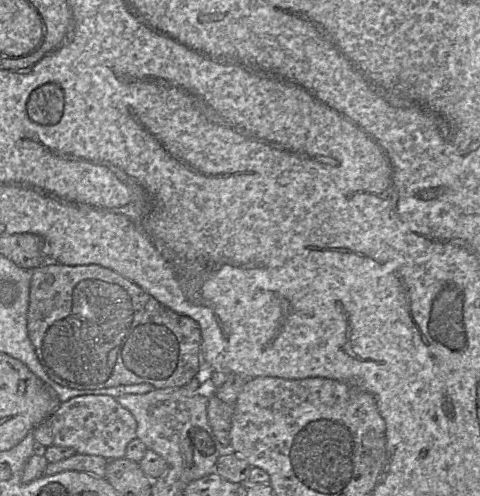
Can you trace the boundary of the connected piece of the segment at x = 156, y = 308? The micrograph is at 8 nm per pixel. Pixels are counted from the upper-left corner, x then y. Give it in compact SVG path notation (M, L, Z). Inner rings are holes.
M47 262L31 271L27 332L49 378L63 387L83 390L151 384L155 389L181 388L199 371L201 331L190 317L159 303L134 282L99 265L68 266Z

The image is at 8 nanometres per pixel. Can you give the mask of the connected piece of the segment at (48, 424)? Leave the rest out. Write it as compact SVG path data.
M82 395L71 398L56 408L34 429L34 439L45 447L72 448L77 454L102 456L107 460L125 456L130 441L137 438L134 416L110 395Z

